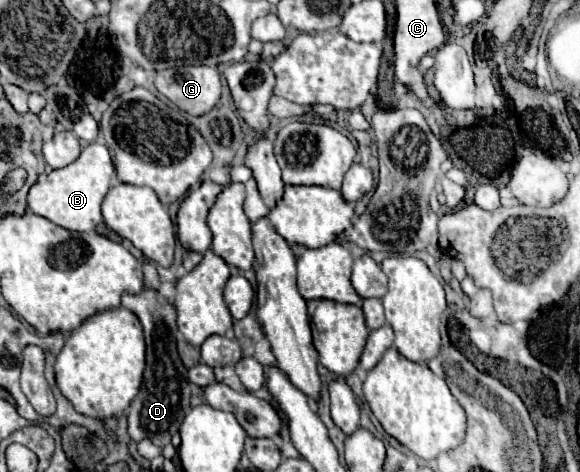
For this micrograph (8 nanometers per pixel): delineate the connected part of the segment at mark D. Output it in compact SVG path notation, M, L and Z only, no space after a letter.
M142 288L138 294L124 292L122 306L130 308L142 322L146 336L146 370L144 384L140 386L138 396L130 404L128 412L128 434L136 442L150 438L156 446L164 448L170 444L172 436L178 432L186 412L190 410L190 384L188 370L180 362L176 352L176 308L156 290Z

